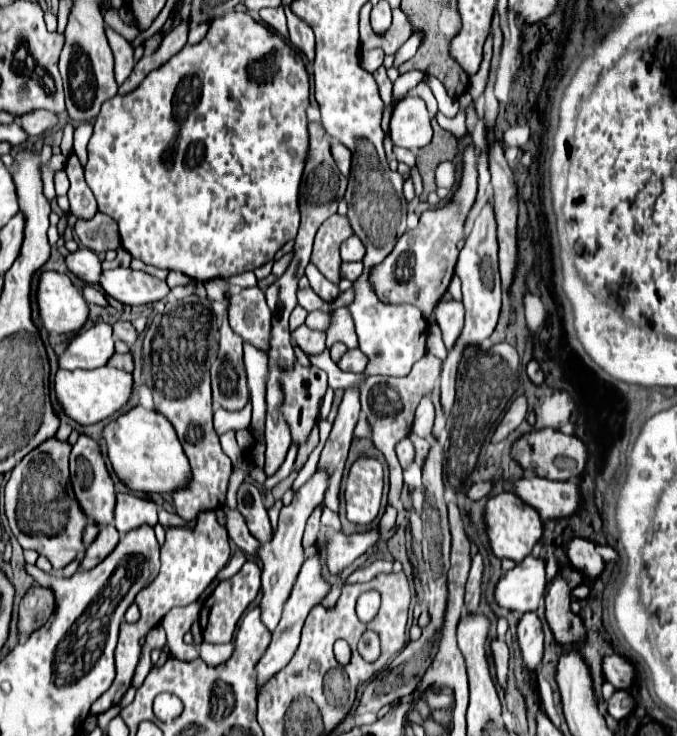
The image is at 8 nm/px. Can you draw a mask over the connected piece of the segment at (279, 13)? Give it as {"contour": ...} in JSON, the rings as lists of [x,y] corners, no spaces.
{"contour":[[[275,7],[275,9],[261,9],[259,11],[261,19],[273,27],[281,37],[289,37],[289,31],[287,31],[287,19],[285,19],[285,13],[283,13],[283,7]]]}

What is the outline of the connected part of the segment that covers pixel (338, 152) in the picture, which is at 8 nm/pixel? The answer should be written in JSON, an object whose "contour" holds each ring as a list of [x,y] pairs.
{"contour":[[[335,143],[331,147],[331,153],[333,153],[333,159],[335,159],[339,171],[345,177],[349,177],[349,173],[351,173],[351,153],[347,153],[347,149],[343,149],[343,145],[335,145]]]}

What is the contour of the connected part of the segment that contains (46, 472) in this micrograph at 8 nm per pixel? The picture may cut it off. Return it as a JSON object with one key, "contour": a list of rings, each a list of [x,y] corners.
{"contour":[[[51,437],[19,461],[5,485],[5,515],[9,519],[13,535],[23,549],[33,549],[39,555],[45,555],[51,561],[53,569],[63,569],[87,549],[83,545],[87,515],[79,507],[79,501],[75,501],[69,483],[69,453],[69,441]]]}

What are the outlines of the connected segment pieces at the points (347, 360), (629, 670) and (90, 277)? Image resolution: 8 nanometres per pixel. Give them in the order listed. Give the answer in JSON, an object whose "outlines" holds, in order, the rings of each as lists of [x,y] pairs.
{"outlines":[[[[351,349],[347,351],[341,361],[337,363],[343,371],[353,371],[353,373],[363,373],[363,369],[367,367],[367,357],[363,357],[363,353],[359,349]]],[[[609,655],[603,659],[603,675],[611,685],[615,685],[615,689],[631,689],[635,667],[621,655]]],[[[79,249],[75,253],[69,253],[65,257],[69,271],[73,271],[81,281],[97,285],[99,283],[99,273],[103,273],[101,259],[89,251],[89,249]]]]}

